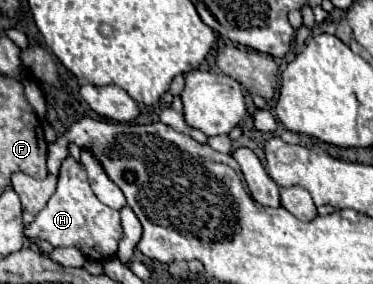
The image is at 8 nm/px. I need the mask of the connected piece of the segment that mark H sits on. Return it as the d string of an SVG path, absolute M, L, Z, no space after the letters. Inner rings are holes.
M68 156L62 162L56 192L50 196L48 204L36 214L36 218L24 226L24 236L34 244L38 244L40 240L46 240L54 248L74 246L82 252L82 256L86 260L106 262L116 256L118 242L124 238L124 232L120 226L118 210L104 206L96 198L96 194L90 188L84 166L78 160L74 160L72 156Z

